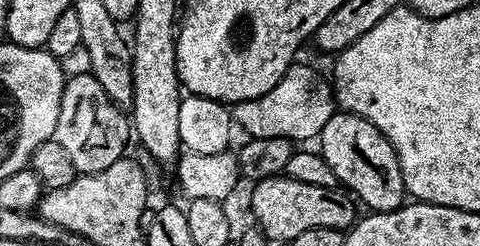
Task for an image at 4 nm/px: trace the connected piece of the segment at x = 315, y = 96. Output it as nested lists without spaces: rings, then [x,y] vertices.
[[[294,63],[279,85],[261,99],[248,99],[232,106],[234,122],[254,139],[283,136],[296,142],[320,136],[323,126],[336,114],[336,95],[328,78],[321,77],[313,68]]]

